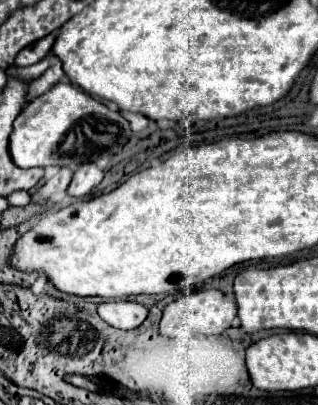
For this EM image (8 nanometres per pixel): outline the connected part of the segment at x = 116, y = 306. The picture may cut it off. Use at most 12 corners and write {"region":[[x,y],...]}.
{"region":[[138,302],[98,304],[98,314],[112,328],[134,330],[148,310]]}

